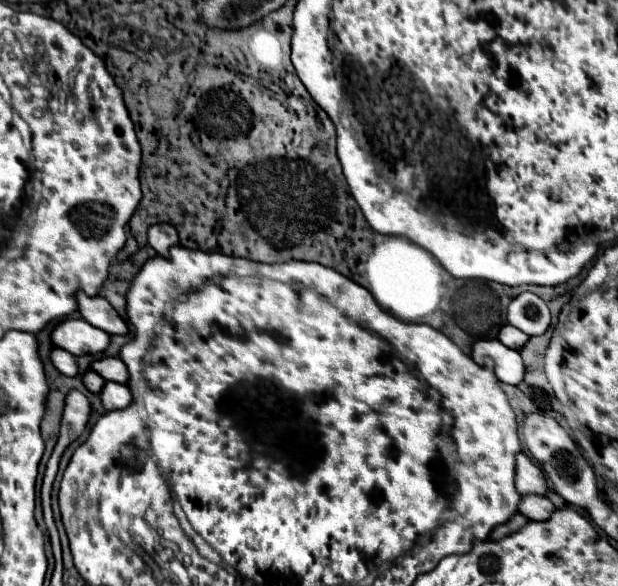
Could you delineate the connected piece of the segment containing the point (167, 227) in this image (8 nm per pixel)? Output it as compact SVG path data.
M160 223L152 225L148 229L148 243L156 249L158 255L168 257L168 249L172 245L178 245L178 231L172 223Z

